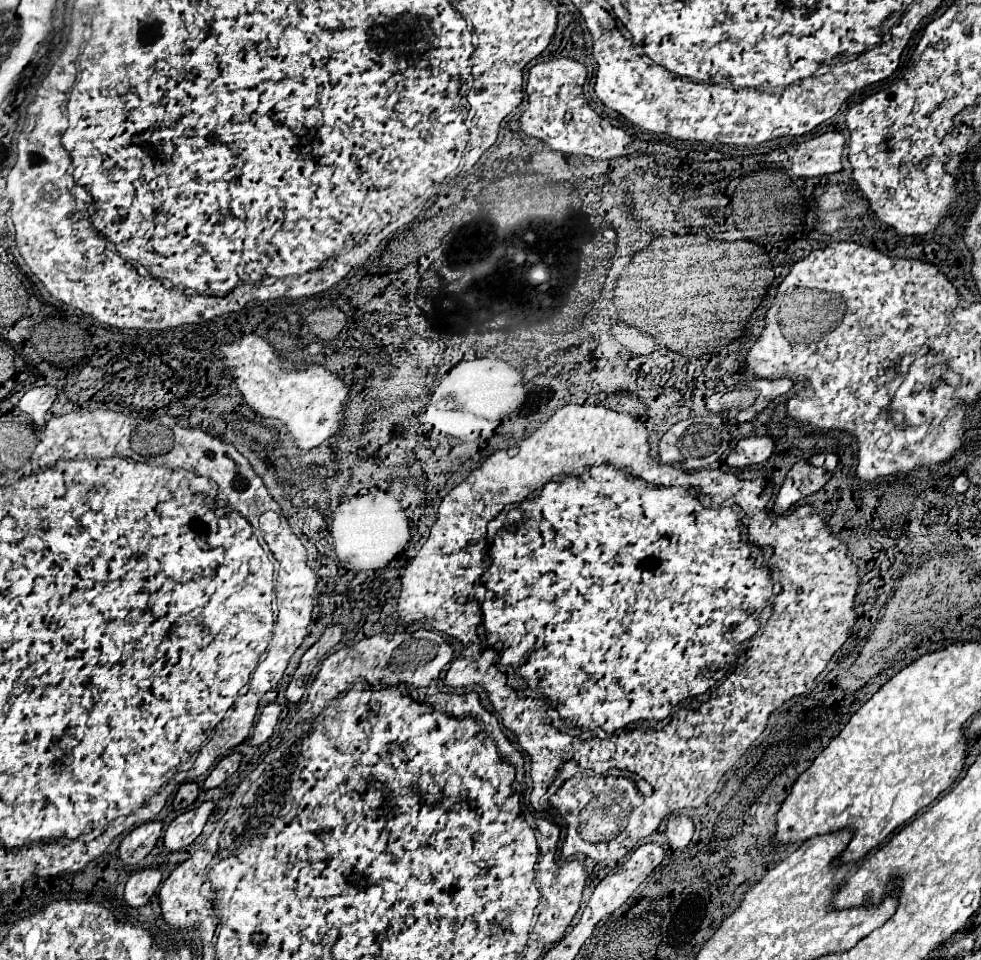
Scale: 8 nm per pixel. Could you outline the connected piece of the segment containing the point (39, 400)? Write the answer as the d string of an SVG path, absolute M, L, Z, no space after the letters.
M52 386L32 388L32 390L28 390L28 392L20 398L18 408L20 408L22 412L26 412L26 414L34 420L36 426L42 426L42 424L46 422L44 416L46 416L46 412L48 412L48 408L52 406L54 398L56 398L56 388L52 388Z

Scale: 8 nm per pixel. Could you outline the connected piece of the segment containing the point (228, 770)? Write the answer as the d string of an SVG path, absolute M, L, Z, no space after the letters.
M232 752L232 754L228 754L228 756L224 756L224 758L214 766L214 770L208 774L208 778L204 780L202 790L210 790L210 788L220 786L226 778L230 778L230 776L238 770L240 760L242 760L242 756L240 756L238 752Z

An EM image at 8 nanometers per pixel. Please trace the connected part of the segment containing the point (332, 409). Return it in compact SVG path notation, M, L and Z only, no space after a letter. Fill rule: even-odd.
M244 336L242 340L222 346L220 354L228 366L228 374L236 378L238 390L242 392L246 404L262 416L272 416L282 420L292 438L296 438L298 448L310 450L320 446L328 436L336 434L342 418L342 406L348 398L348 386L342 378L330 374L322 366L310 366L300 370L286 370L278 360L274 348L260 336Z

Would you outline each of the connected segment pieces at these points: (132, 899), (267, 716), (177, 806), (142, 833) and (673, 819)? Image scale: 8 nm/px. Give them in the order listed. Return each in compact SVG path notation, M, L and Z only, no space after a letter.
M142 870L130 876L124 888L124 900L132 908L144 906L150 896L156 892L158 884L162 882L162 872L160 870Z
M268 704L268 706L262 710L260 718L258 718L256 724L254 724L252 736L250 736L250 744L252 744L252 746L258 746L258 744L266 742L266 740L272 736L272 730L274 730L274 726L276 726L276 722L278 722L278 714L280 714L280 706L278 706L278 704Z
M182 784L182 786L178 786L178 790L176 790L176 796L174 796L174 800L172 800L172 808L174 810L184 810L184 808L188 808L188 806L192 806L194 804L194 800L198 798L198 784Z
M146 822L134 828L128 836L122 838L118 846L118 856L124 864L140 862L156 844L162 830L162 822Z
M670 816L666 824L666 836L668 836L668 846L672 850L684 848L694 834L694 824L688 816Z

